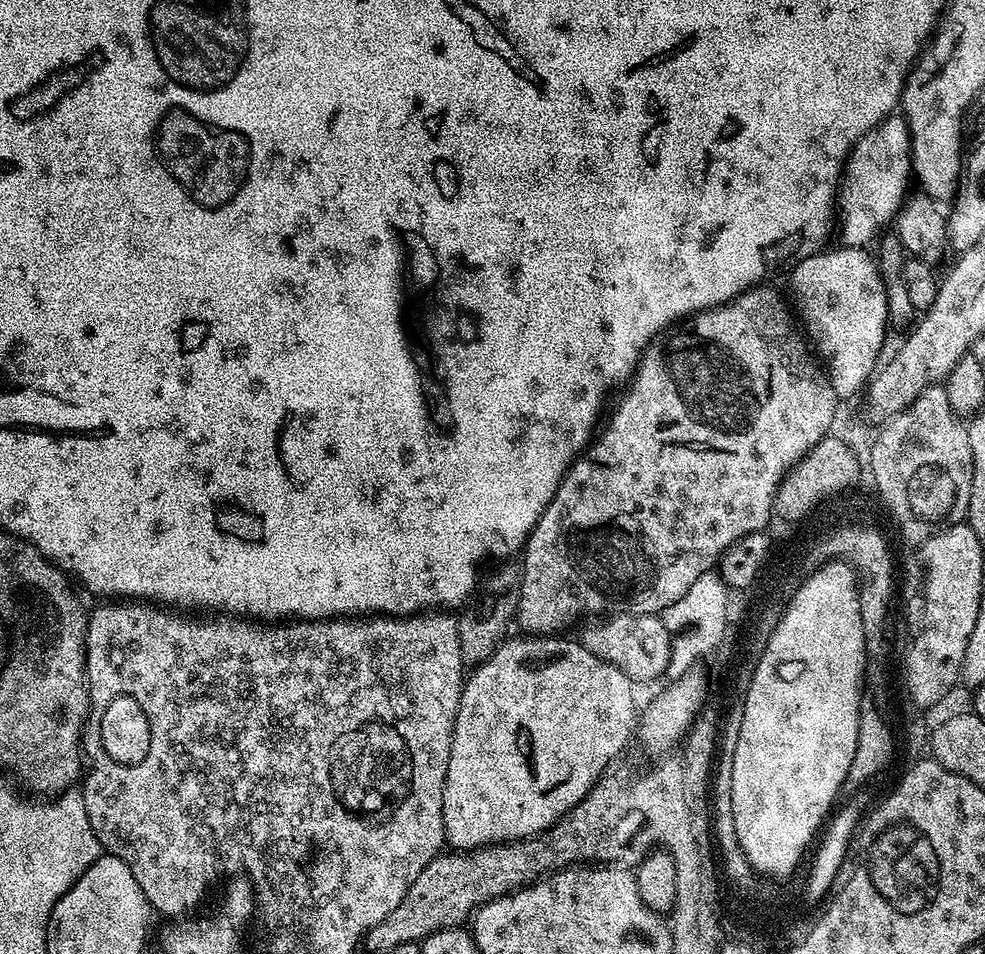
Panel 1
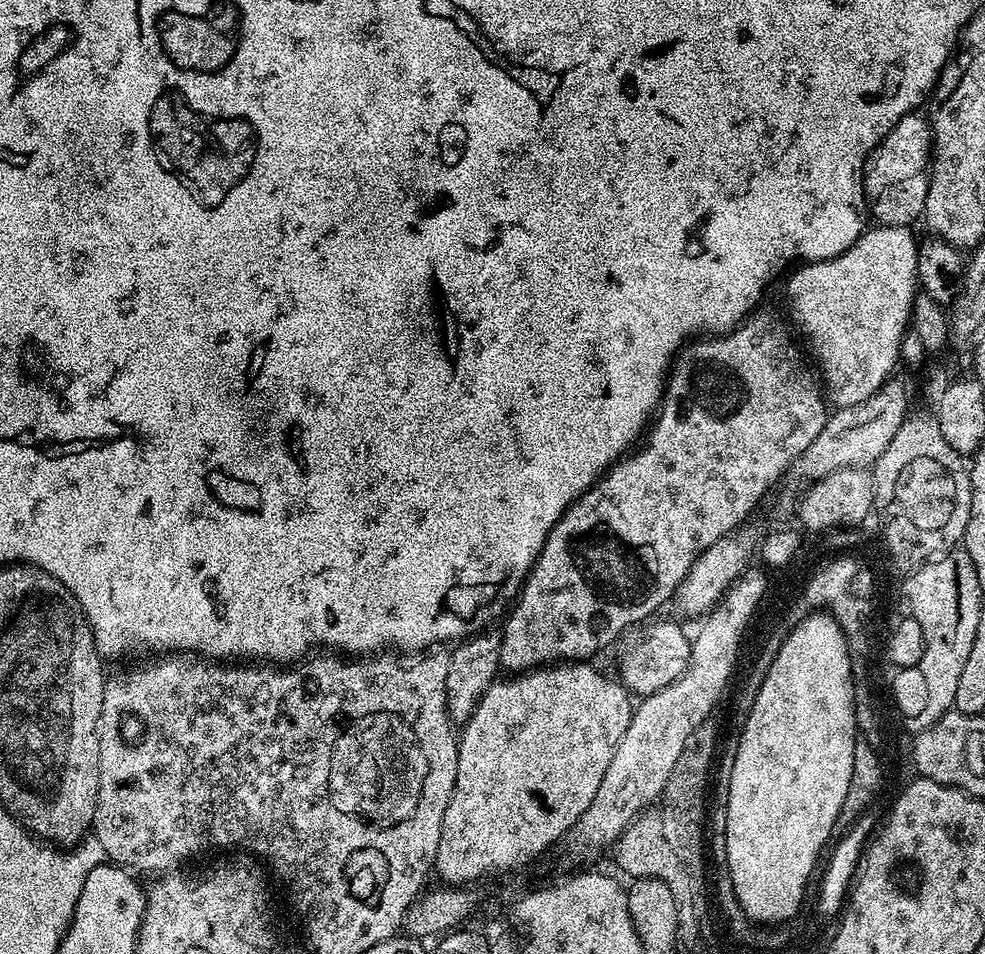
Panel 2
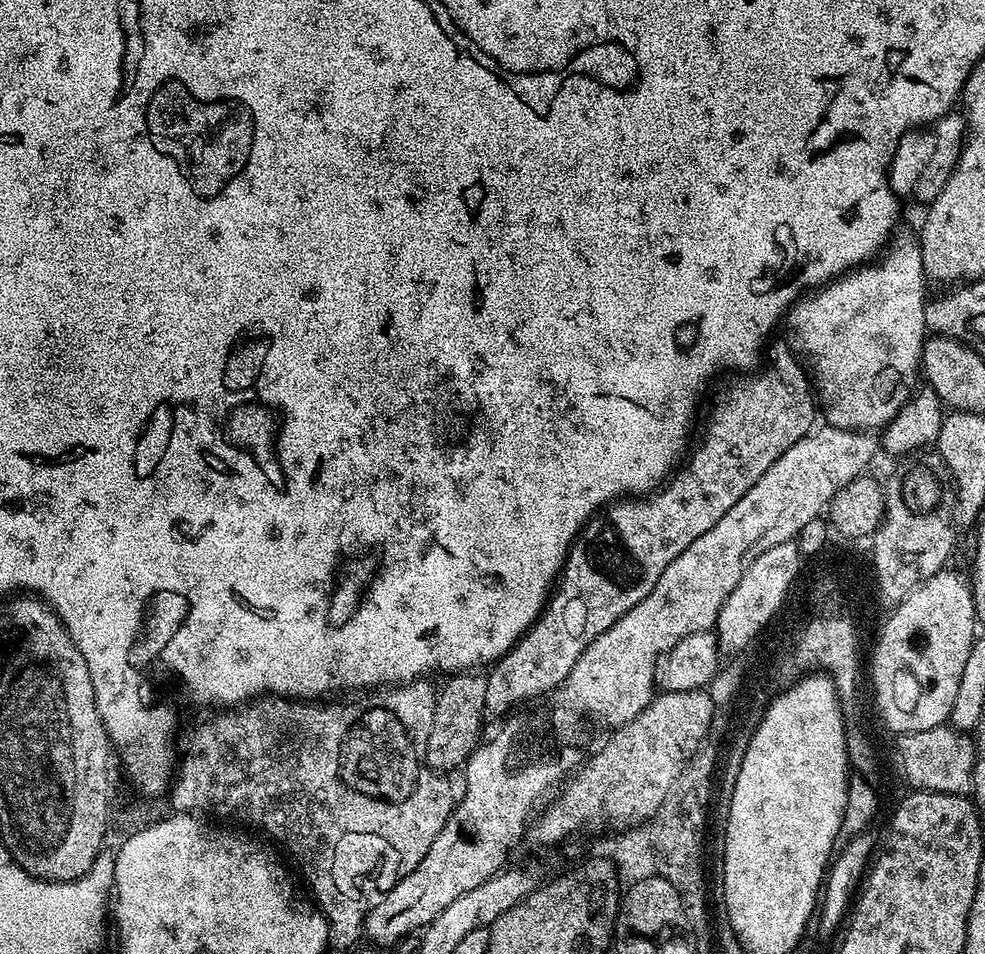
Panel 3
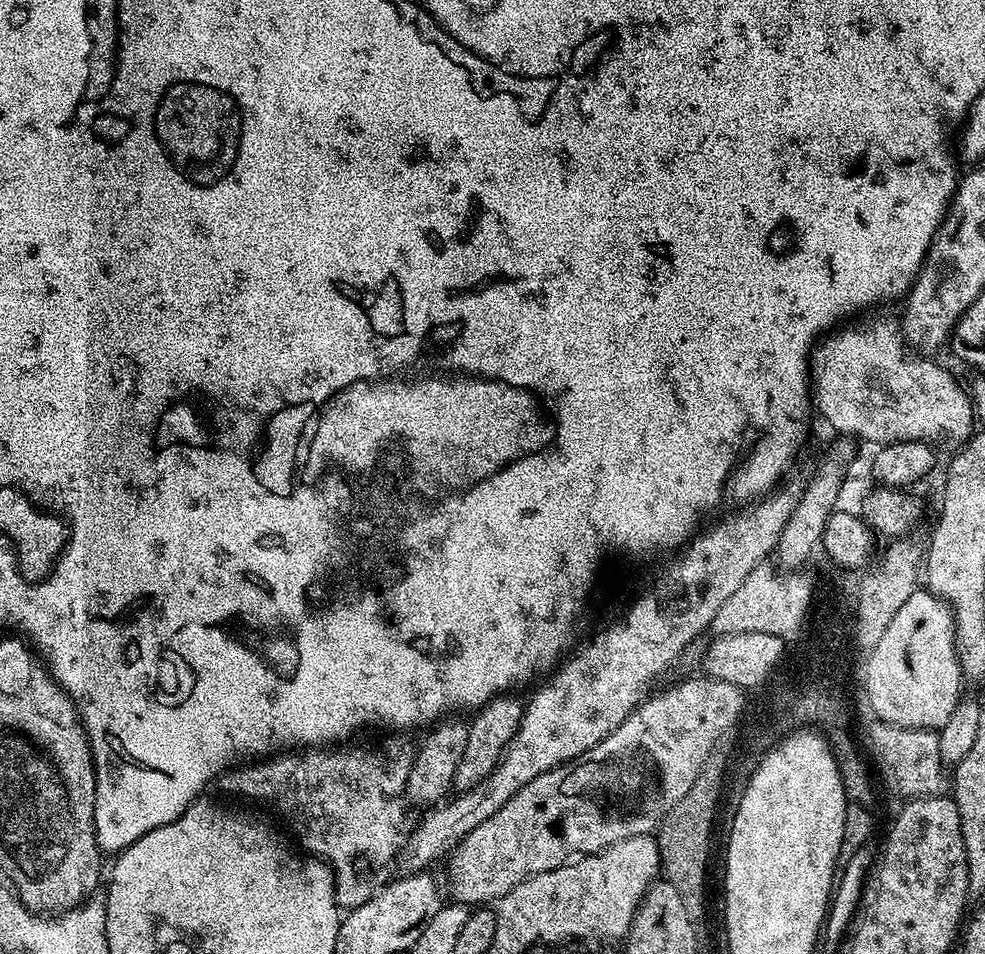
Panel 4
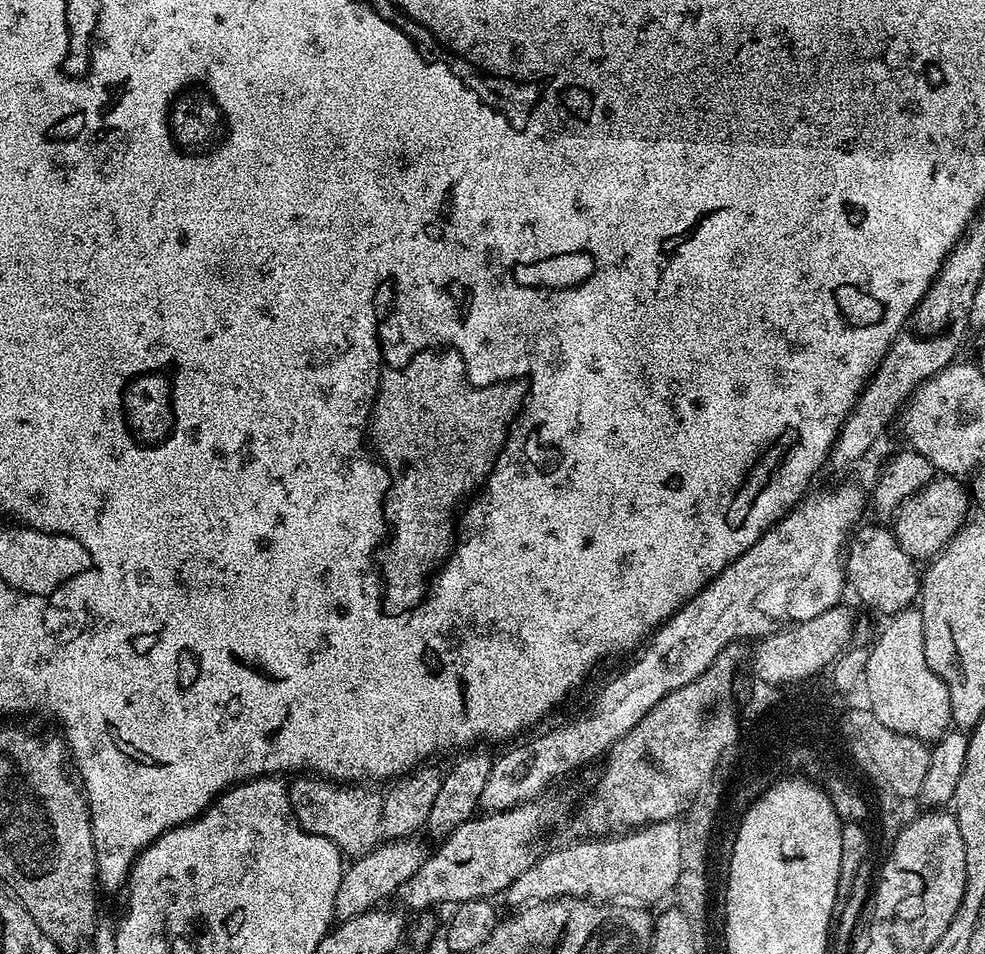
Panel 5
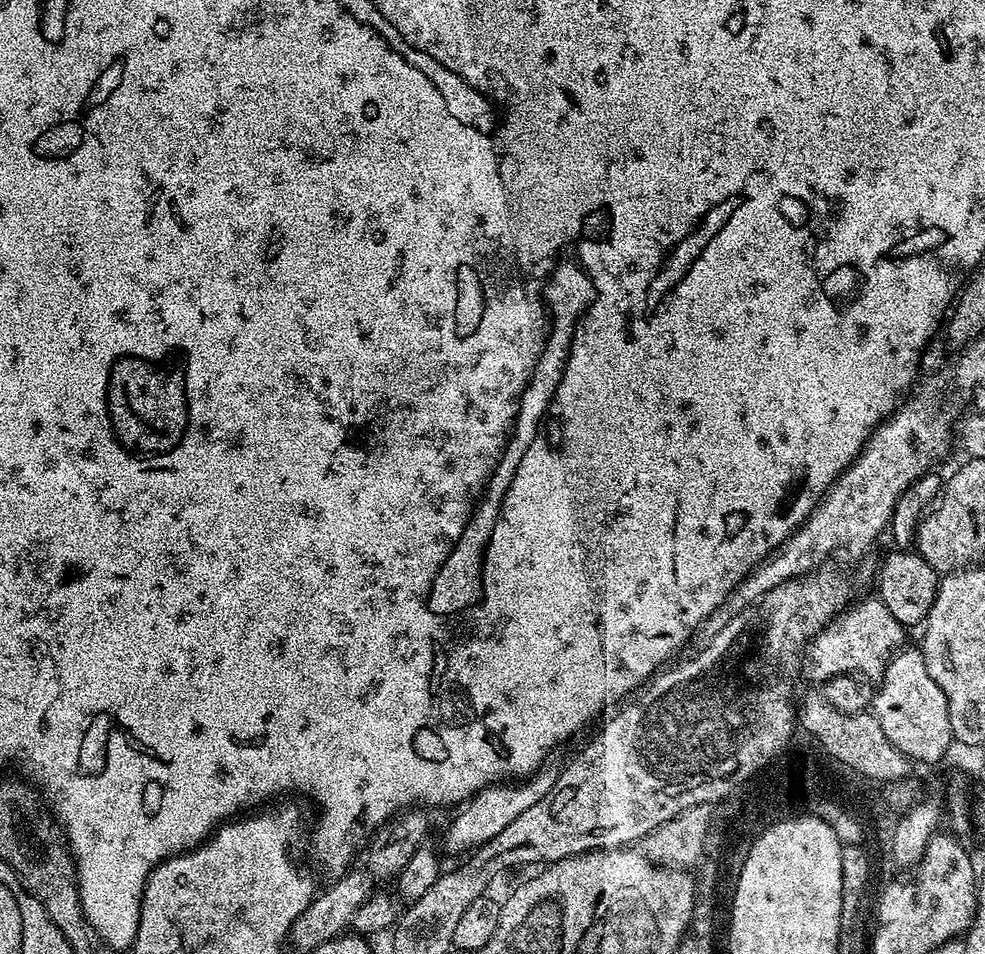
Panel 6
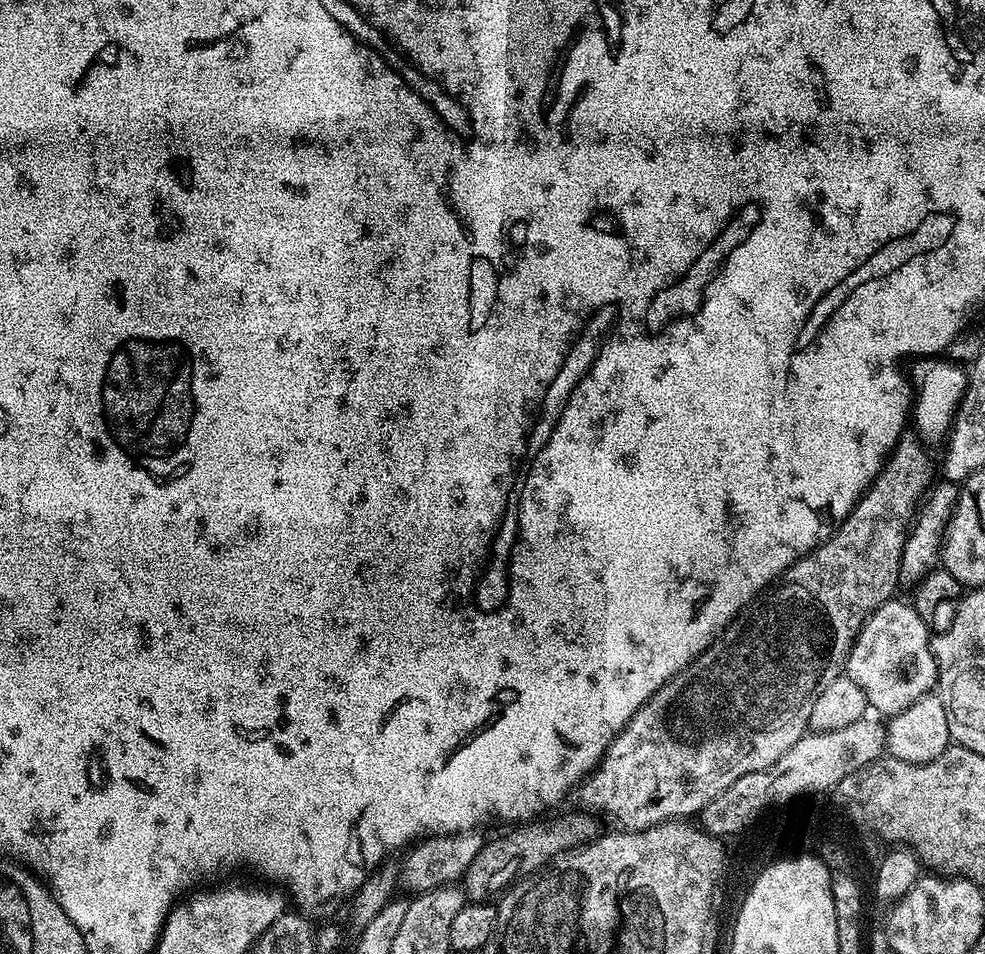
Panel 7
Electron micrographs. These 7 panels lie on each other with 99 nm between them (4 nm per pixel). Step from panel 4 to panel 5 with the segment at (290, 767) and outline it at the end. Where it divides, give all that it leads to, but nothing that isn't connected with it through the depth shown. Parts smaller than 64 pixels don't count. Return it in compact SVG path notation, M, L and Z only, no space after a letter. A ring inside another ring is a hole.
M300 774L296 781L288 784L288 797L296 822L310 834L330 838L345 857L355 858L371 852L381 843L380 815L384 797L372 786L349 786L344 782L333 782L315 774Z

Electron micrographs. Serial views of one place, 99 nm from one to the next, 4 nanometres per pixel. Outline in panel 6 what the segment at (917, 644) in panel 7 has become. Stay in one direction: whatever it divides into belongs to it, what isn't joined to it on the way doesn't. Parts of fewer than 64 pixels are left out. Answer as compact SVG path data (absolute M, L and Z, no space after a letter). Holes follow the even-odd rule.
M878 598L864 600L861 604L853 603L838 622L823 628L809 643L806 649L808 676L812 680L825 682L835 676L859 673L865 681L878 682L884 677L886 666L892 661L894 653L905 643L904 632L905 625L900 624Z

